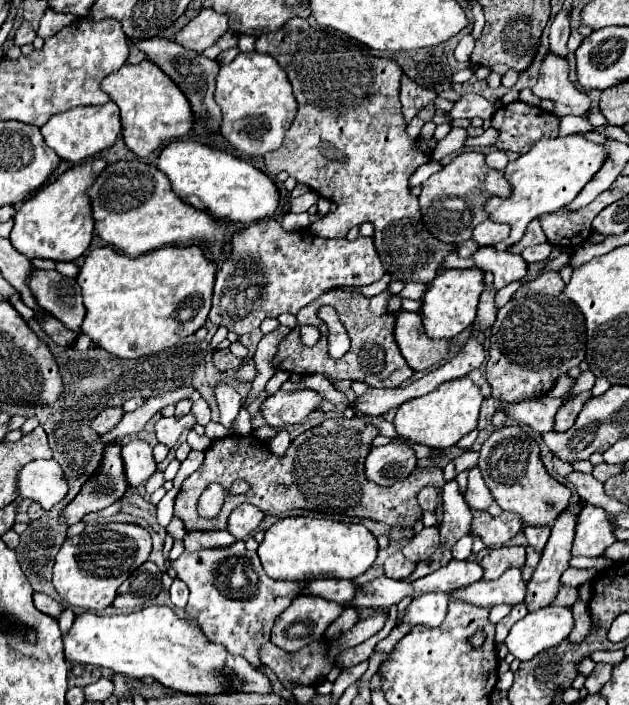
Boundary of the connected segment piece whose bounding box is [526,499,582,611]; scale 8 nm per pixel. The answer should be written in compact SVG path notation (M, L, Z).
M578 499L576 503L570 503L570 505L568 505L568 511L564 511L564 513L556 519L556 523L554 523L554 527L552 527L552 535L550 535L550 539L548 539L544 551L542 551L542 559L540 559L538 567L534 569L534 575L532 575L530 583L528 583L528 593L526 593L528 611L538 611L538 609L548 607L548 605L556 599L556 595L558 595L560 575L564 573L564 569L568 567L568 561L570 561L570 557L572 557L570 547L572 547L574 525L576 525L576 509L580 509L580 505L582 505L580 499Z

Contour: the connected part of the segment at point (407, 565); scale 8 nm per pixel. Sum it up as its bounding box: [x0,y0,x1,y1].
[384,551,416,581]

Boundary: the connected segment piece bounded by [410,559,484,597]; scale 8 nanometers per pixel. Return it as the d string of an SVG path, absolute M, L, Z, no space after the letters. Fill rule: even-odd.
M448 561L446 565L442 565L438 571L416 579L410 583L412 595L420 597L424 593L430 591L444 591L444 593L452 593L456 589L468 587L476 581L480 581L484 575L484 569L476 563L476 561Z

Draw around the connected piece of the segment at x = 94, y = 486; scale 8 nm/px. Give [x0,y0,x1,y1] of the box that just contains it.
[62,443,128,525]

